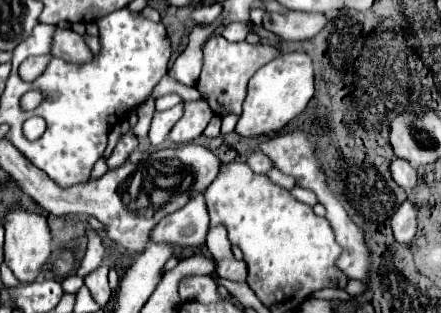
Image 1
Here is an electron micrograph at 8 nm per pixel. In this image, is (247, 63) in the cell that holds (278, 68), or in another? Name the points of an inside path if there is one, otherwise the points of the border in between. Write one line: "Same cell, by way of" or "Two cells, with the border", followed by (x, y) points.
Two cells, with the border (240, 114), (242, 113), (242, 104), (247, 96), (251, 77), (261, 67), (276, 59), (281, 54), (281, 51)

